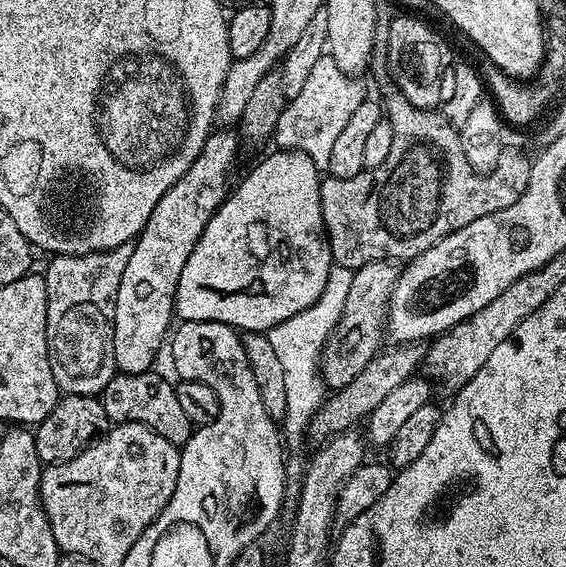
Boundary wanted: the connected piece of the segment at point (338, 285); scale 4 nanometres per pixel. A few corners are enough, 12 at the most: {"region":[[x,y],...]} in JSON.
{"region":[[333,265],[318,302],[269,328],[286,383],[279,525],[296,520],[308,424],[326,399],[320,355],[353,269]]}

